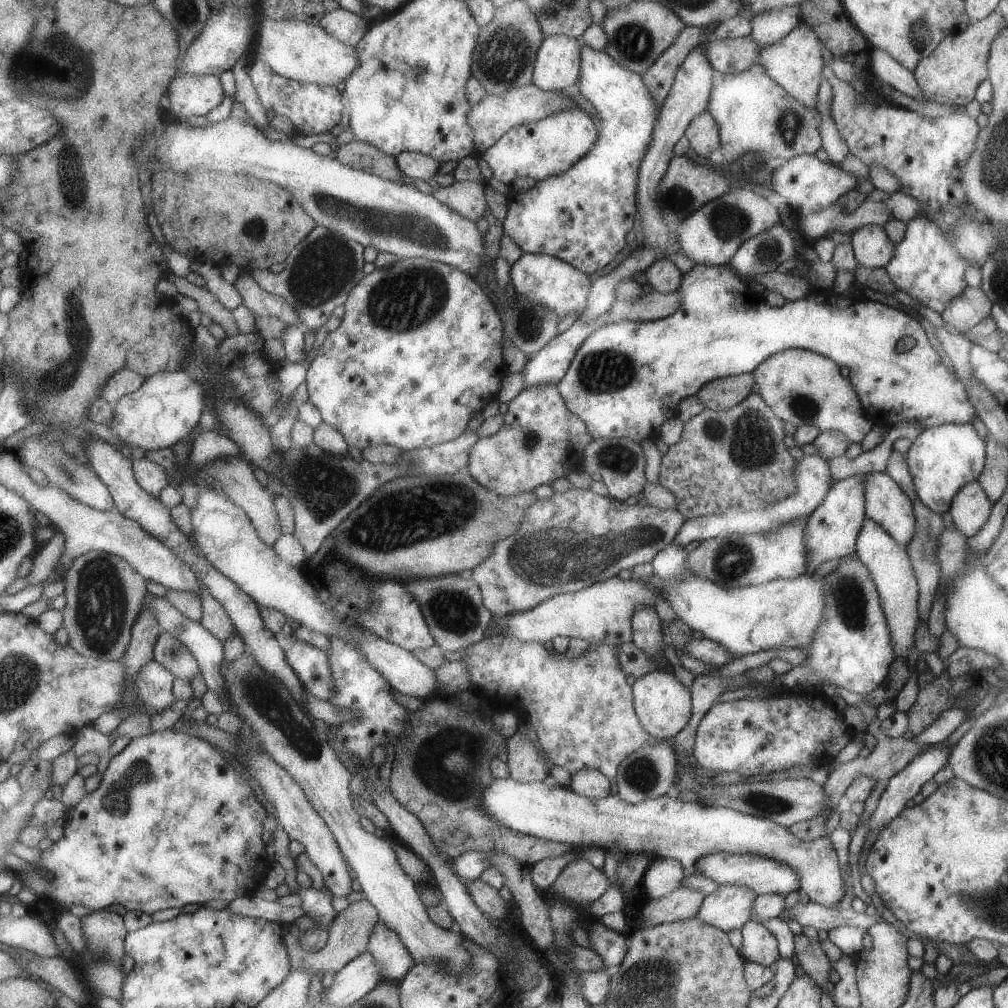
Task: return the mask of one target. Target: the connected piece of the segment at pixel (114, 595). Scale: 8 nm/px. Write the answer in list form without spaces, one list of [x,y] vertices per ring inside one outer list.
[[[94,550],[80,556],[65,578],[68,604],[64,609],[70,645],[94,659],[119,661],[127,656],[136,622],[145,611],[148,580],[122,556]]]

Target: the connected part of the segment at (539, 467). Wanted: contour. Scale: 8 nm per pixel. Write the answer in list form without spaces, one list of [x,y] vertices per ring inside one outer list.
[[[540,386],[527,388],[514,402],[505,414],[505,425],[498,433],[483,438],[473,448],[472,462],[469,471],[485,488],[504,497],[530,493],[543,485],[556,482],[558,478],[565,478],[572,470],[581,470],[582,456],[586,448],[593,443],[589,429],[572,410],[570,410],[559,386]]]

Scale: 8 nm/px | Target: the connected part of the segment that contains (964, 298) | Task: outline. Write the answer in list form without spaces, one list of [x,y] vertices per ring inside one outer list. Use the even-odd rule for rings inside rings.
[[[966,286],[958,296],[950,300],[941,315],[952,331],[966,332],[976,329],[991,314],[993,305],[981,287]]]

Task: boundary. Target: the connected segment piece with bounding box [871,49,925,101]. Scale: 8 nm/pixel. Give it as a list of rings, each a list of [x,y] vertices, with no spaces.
[[[874,49],[871,59],[872,72],[880,81],[914,100],[925,100],[924,92],[918,87],[913,72],[896,62],[890,54]]]

